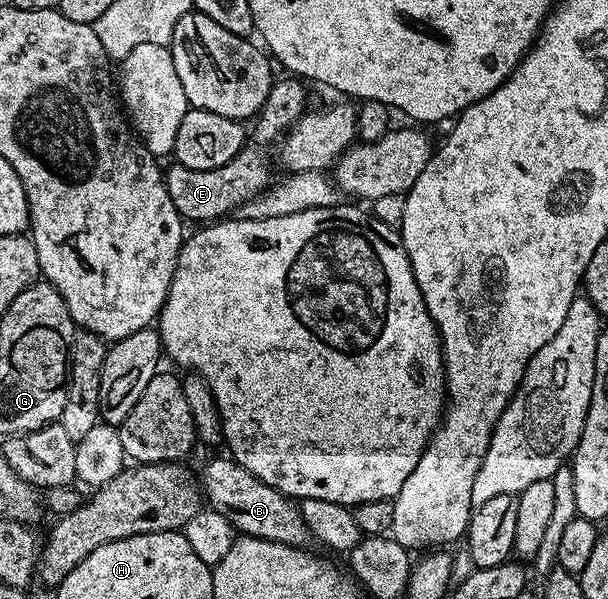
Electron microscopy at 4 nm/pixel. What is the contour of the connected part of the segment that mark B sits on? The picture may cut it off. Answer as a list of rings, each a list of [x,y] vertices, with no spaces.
[[[233,458],[225,459],[214,460],[211,464],[204,465],[200,471],[200,483],[208,507],[224,514],[224,518],[232,522],[235,533],[305,549],[312,537],[308,526],[304,526],[304,518],[295,501],[260,482],[260,478],[248,474],[248,470],[244,470],[244,466],[237,464]]]

